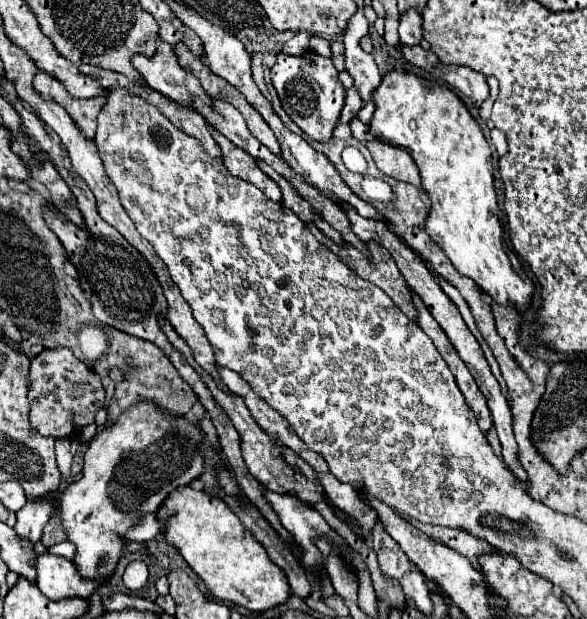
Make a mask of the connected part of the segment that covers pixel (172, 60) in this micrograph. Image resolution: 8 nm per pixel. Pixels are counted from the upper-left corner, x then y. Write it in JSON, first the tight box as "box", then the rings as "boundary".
{"box":[132,40,210,106],"boundary":[[[158,40],[158,50],[152,58],[144,58],[142,54],[138,54],[132,58],[132,64],[144,76],[148,86],[162,96],[174,98],[174,102],[182,102],[182,106],[194,106],[194,96],[210,104],[210,96],[202,90],[198,78],[178,66],[178,58],[172,46],[166,46],[166,42]]]}

